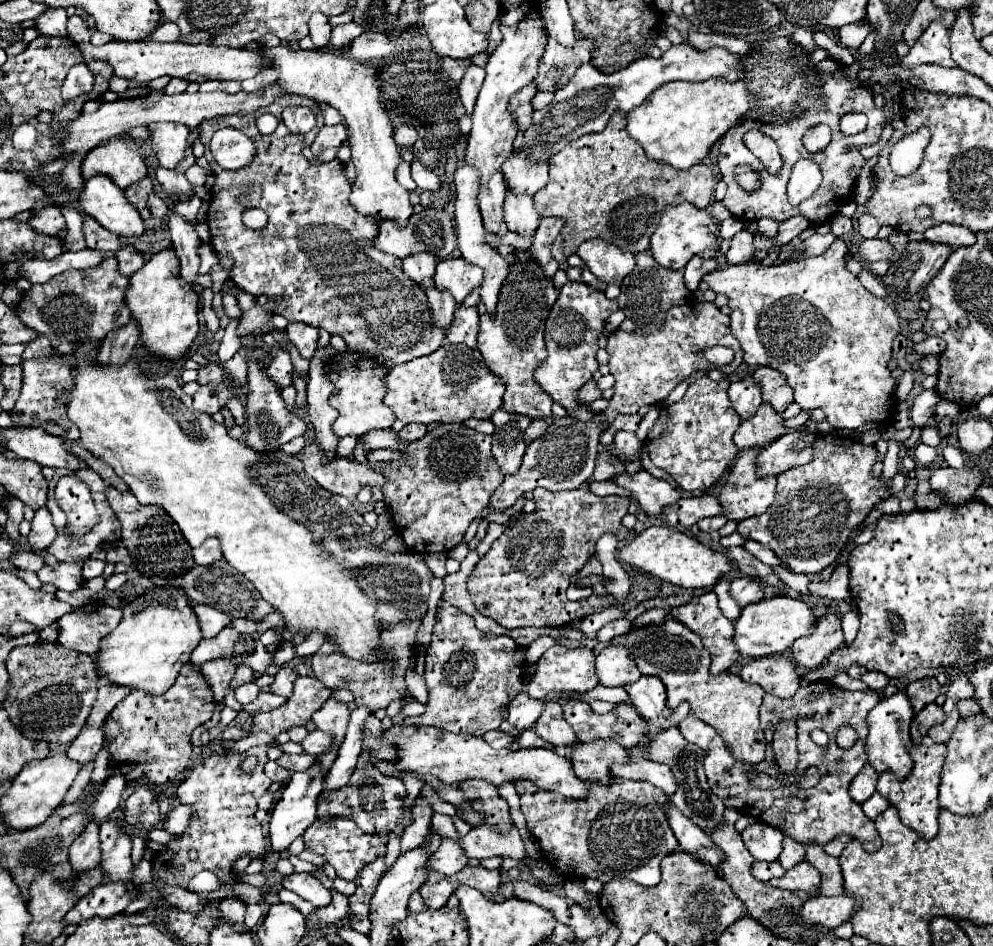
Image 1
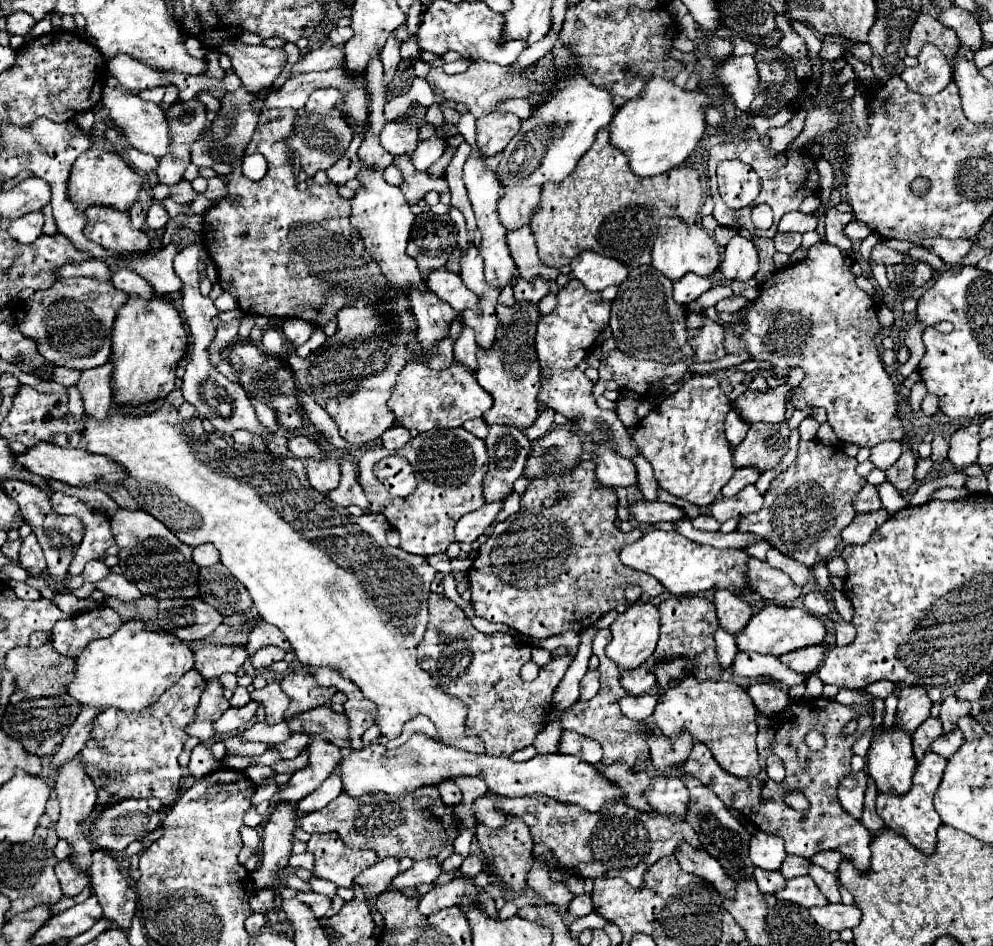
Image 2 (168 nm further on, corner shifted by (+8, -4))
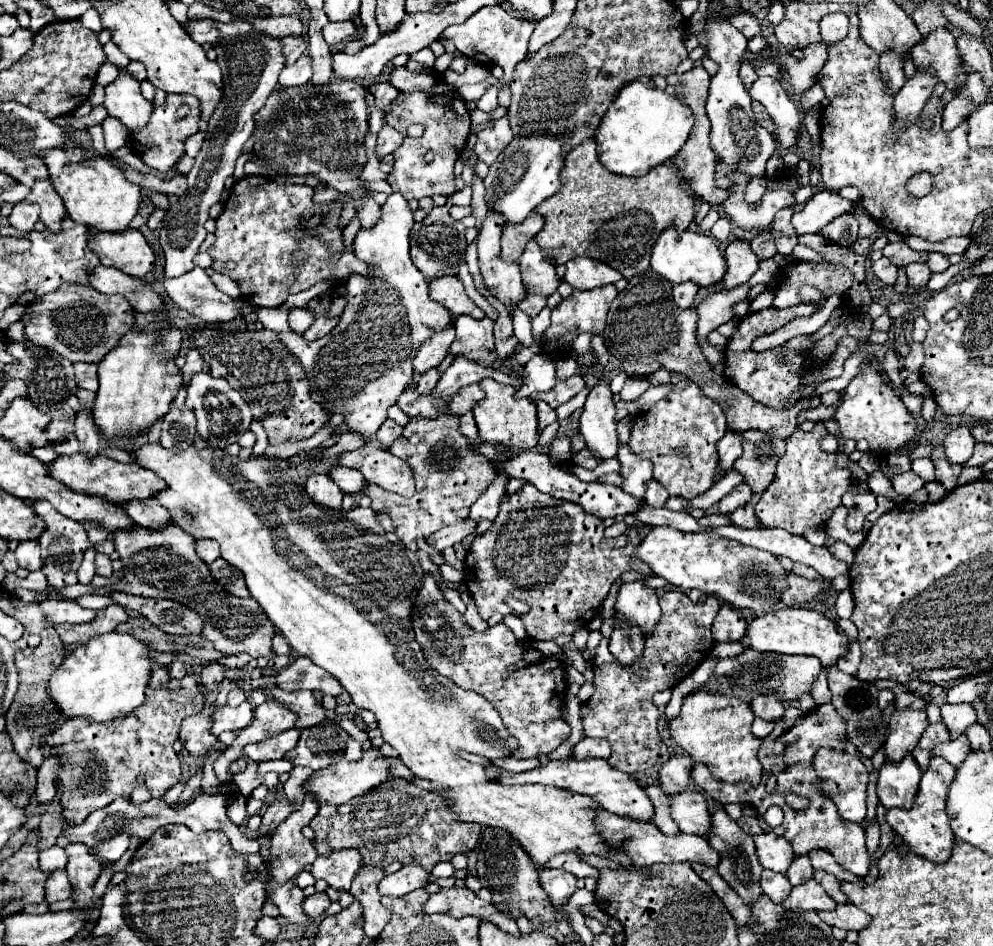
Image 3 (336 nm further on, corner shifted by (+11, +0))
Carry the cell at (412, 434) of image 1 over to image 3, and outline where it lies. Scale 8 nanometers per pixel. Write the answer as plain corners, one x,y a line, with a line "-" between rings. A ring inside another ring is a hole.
386,419
386,421
382,423
382,427
378,429
378,433
376,433
376,439
378,439
384,447
390,447
400,435
402,435
402,427
400,427
398,423
394,423
392,419

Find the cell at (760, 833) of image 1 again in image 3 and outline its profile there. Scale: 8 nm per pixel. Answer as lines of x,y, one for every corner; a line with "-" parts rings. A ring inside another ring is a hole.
762,833
762,835
754,837
754,843
756,843
758,861
764,869
786,873
788,865
794,859
792,845
786,839
782,839
780,835
774,835
774,833

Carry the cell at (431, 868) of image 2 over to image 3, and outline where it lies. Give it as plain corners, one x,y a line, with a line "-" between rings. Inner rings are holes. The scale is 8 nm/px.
416,863
404,865
400,871
384,875
384,879
378,885
380,895
392,895
392,897
402,897
414,889
424,887
428,881
428,873
424,867
418,867

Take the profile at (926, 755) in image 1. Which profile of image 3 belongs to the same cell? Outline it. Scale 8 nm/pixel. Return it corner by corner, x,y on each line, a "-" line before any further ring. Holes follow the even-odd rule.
932,757
928,771
924,771
924,775
922,775
914,805
910,809
898,809
898,807
886,809
888,825
904,839
904,843
908,843
908,849
934,863
944,863
950,857
950,851
954,845
954,833
950,829
948,815
944,811
948,785
954,779
954,773
956,773
956,767
952,767
946,759

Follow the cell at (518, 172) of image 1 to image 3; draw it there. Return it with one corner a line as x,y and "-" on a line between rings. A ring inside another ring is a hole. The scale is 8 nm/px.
532,211
524,223
506,223
502,231
502,257
506,261
518,261
526,241
534,237
542,227
544,217
540,217
536,211

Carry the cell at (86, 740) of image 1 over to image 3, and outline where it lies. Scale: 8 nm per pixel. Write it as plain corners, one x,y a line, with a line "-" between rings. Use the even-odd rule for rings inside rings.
68,843
66,855
68,855
66,871
76,895
74,909
88,907
92,899
92,887
100,877
100,861
84,843

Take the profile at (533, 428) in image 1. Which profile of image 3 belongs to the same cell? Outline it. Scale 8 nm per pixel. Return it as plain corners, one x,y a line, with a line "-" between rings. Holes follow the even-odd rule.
538,401
536,407
538,407
538,427
540,427
540,429
546,429
550,423
556,421
556,411
550,409
548,403

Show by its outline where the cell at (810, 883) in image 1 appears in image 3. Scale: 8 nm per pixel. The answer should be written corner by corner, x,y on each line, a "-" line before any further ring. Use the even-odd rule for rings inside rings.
814,879
792,887
790,895
784,899
782,905
794,911
822,911
836,907
836,903
826,895
826,891

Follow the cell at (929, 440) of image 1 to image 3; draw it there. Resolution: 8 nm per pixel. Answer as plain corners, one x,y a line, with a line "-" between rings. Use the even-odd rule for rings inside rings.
920,457
912,461
912,471
918,473
924,481
934,481
934,465
930,457

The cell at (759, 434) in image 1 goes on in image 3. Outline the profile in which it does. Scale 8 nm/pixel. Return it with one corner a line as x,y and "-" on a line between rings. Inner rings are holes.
744,431
742,437
744,437
744,441
742,441
744,453
742,453
740,459
736,459
734,469
744,475
744,483
748,483
754,493
762,493
772,483
774,471
776,471
776,463
784,455
784,447
786,445
784,445
782,439
778,439
776,435
766,433
766,431

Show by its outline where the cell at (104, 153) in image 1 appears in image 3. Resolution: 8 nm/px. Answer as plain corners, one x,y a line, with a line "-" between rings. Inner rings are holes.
62,147
46,151
44,161
50,171
50,181
62,197
72,221
94,227
98,231
124,231
134,219
142,201
142,189
124,177
124,171
112,157
100,157
82,147

